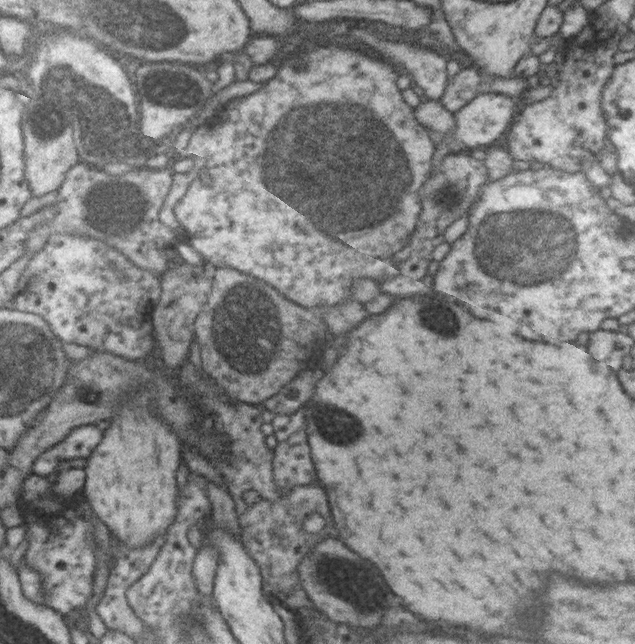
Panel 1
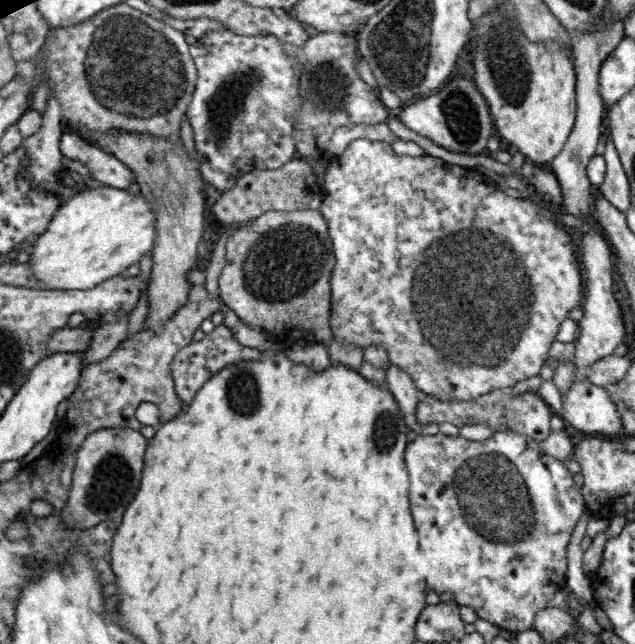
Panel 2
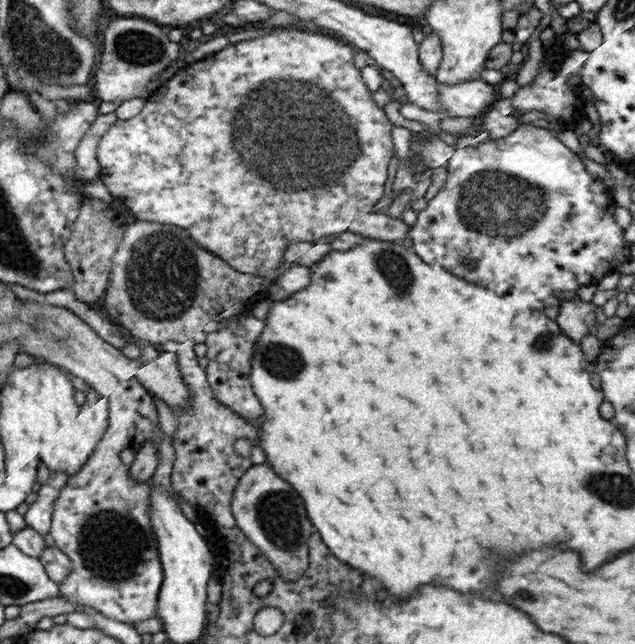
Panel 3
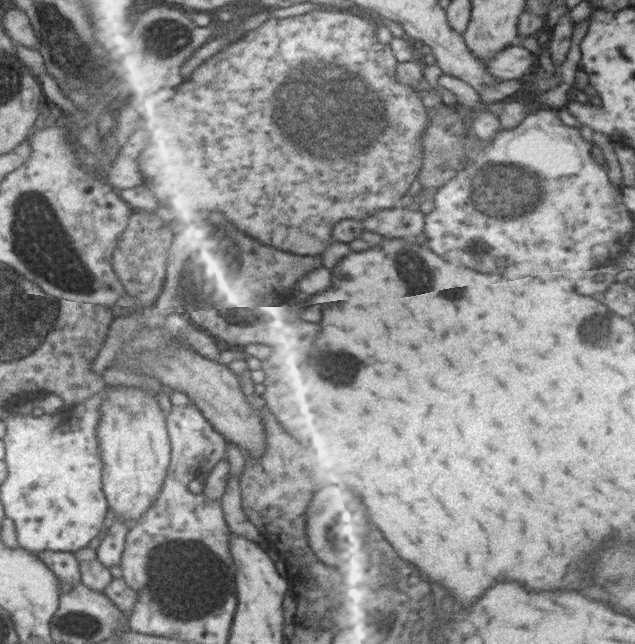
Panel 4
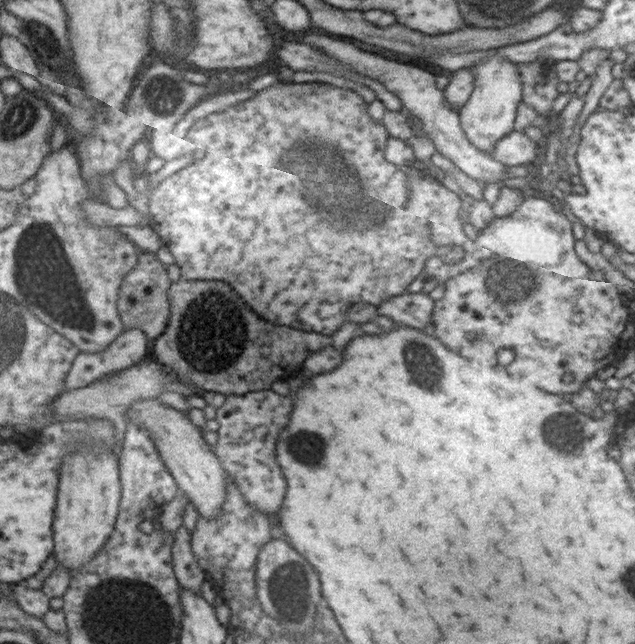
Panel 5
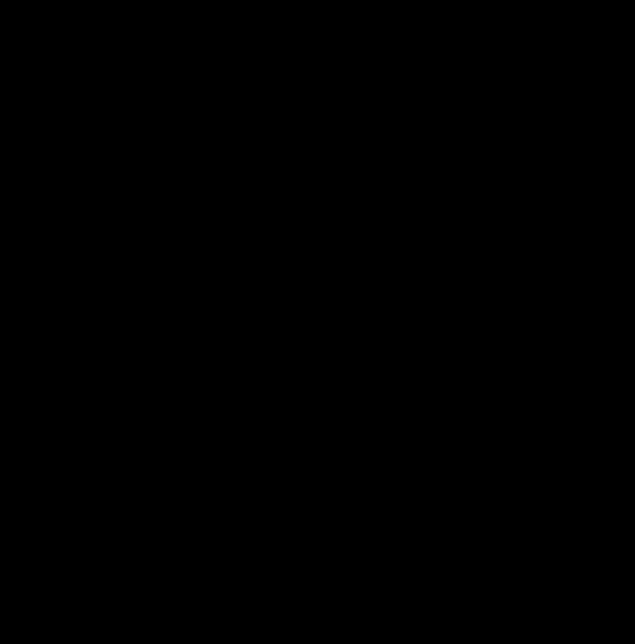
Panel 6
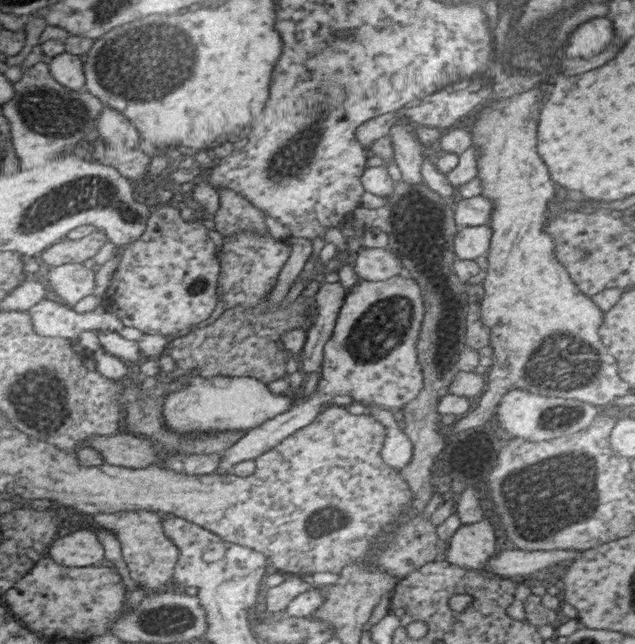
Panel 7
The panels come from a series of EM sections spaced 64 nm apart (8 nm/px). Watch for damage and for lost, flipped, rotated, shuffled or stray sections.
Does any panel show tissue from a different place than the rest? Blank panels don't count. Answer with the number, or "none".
7

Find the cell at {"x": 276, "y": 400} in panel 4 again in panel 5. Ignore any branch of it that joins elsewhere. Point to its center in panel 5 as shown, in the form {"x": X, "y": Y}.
{"x": 251, "y": 461}

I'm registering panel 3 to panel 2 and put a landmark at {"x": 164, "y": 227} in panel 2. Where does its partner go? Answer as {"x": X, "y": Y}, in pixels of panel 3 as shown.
{"x": 65, "y": 354}

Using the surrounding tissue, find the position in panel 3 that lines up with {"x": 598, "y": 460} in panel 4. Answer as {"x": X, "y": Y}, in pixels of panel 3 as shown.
{"x": 539, "y": 475}

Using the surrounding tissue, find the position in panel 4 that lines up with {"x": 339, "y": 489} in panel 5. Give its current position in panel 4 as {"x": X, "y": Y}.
{"x": 380, "y": 410}

